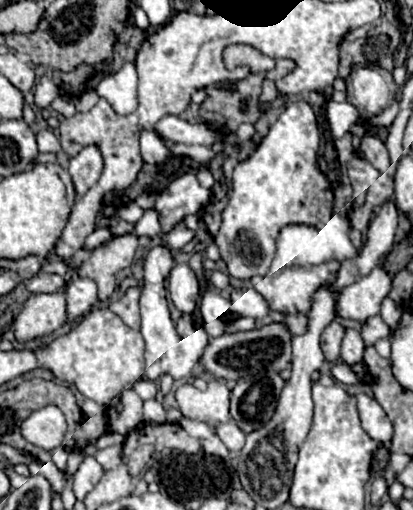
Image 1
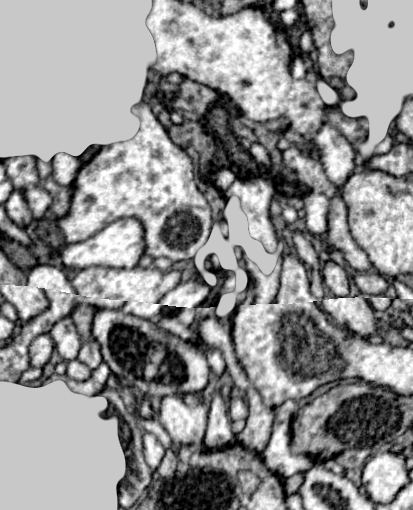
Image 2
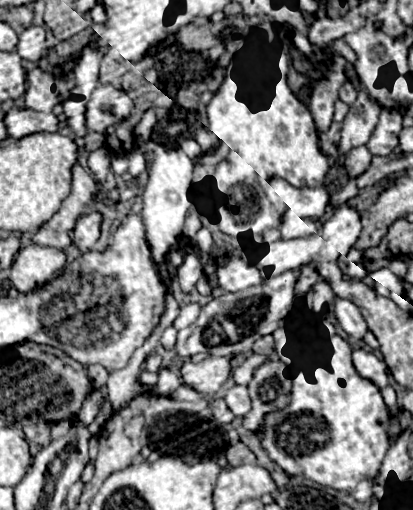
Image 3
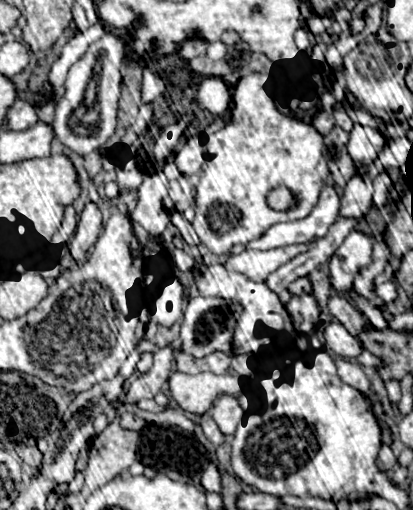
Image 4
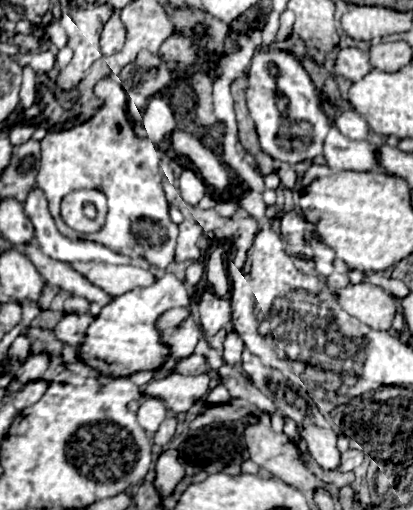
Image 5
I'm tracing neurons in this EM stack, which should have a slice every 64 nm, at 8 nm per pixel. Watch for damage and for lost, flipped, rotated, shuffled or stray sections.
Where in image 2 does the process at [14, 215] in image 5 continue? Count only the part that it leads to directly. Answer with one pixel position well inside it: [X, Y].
[18, 214]

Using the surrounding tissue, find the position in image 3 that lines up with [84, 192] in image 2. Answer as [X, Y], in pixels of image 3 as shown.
[304, 140]

